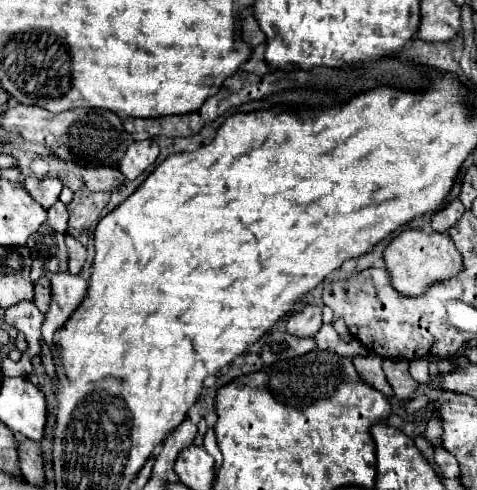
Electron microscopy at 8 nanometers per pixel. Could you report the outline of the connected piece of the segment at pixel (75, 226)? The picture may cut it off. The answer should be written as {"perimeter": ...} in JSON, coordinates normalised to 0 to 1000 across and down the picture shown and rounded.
{"perimeter":[[[170,384],[153,396],[153,408],[140,416],[145,429],[145,469],[140,478],[161,486],[170,498],[187,494],[187,469],[208,445],[212,429],[229,412],[229,392],[191,392],[182,384]]]}

